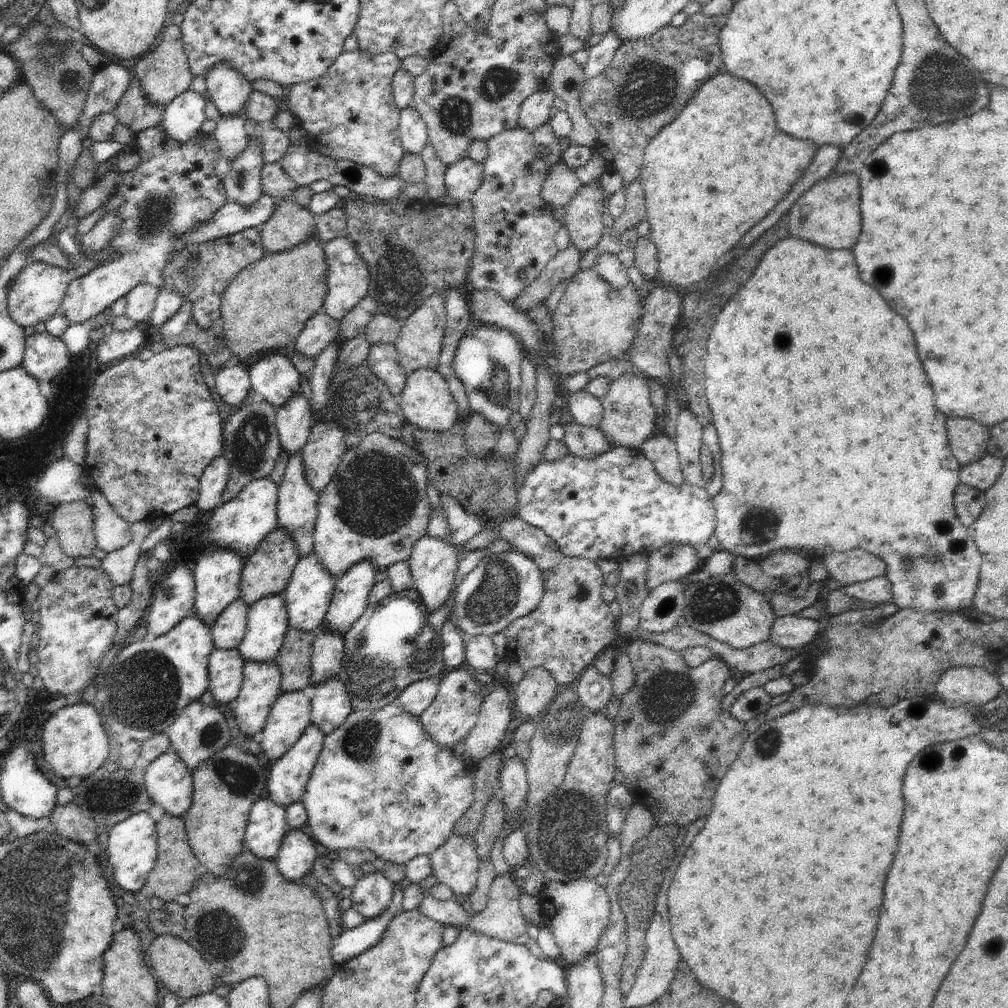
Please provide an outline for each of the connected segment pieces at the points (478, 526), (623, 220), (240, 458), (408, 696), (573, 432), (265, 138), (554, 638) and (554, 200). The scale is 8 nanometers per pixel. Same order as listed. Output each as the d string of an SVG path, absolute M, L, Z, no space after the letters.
M440 493L439 497L440 506L442 506L450 526L452 543L455 545L464 545L482 530L482 526L486 526L486 521L462 508L460 501L452 498L450 494Z
M636 178L626 189L626 206L621 216L615 219L612 228L608 232L617 239L630 228L636 228L645 220L646 201L643 191L642 180Z
M262 400L262 402L254 402L250 406L244 406L244 408L240 406L224 423L222 456L230 464L231 475L226 490L220 498L219 506L236 498L242 492L242 487L246 486L251 480L268 477L272 472L283 451L275 425L276 413L277 408L274 408L272 404L268 404L268 401Z
M440 674L409 684L394 703L400 708L404 708L408 714L419 718L424 709L428 708L432 704L432 700L436 698L442 678L443 676Z
M574 421L566 423L563 428L566 431L563 441L572 456L590 460L611 449L612 444L596 427L582 426Z
M244 118L247 124L248 138L258 137L262 142L264 164L280 161L292 144L288 134L274 128L272 130L262 130L258 124L249 122L248 118Z
M516 515L498 526L498 538L507 540L513 550L534 560L545 577L546 588L540 606L503 630L510 642L512 656L525 672L546 668L561 689L574 685L592 660L617 638L617 618L612 616L610 605L604 602L600 593L606 575L596 561L564 556L544 530Z
M561 160L548 172L540 196L553 209L566 209L574 195L580 192L580 188L584 188L584 185L578 180L578 176Z

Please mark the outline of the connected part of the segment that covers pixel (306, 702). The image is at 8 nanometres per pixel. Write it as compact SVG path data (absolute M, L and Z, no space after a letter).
M310 691L280 694L262 729L261 752L270 760L280 760L311 723Z

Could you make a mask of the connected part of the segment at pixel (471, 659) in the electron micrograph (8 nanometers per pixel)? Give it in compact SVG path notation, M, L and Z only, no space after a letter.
M486 634L467 637L464 650L466 662L478 673L485 670L492 673L500 660L496 656L492 637Z

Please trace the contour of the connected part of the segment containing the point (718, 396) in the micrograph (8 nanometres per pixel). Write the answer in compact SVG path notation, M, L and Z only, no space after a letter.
M792 236L780 240L774 248L770 248L770 252L764 254L752 278L722 308L707 340L705 354L704 396L710 407L711 421L716 424L714 428L722 451L723 485L713 498L716 509L714 538L720 550L761 561L768 554L784 548L797 552L813 550L818 556L825 557L860 546L884 560L885 575L892 585L891 602L898 608L914 608L927 613L954 613L971 609L982 556L974 540L968 538L968 530L959 521L955 511L953 496L960 483L961 466L950 450L946 416L934 406L934 394L926 372L922 370L922 362L918 360L912 330L902 316L888 308L888 302L878 294L876 288L858 278L858 266L854 262L852 250L830 250Z

